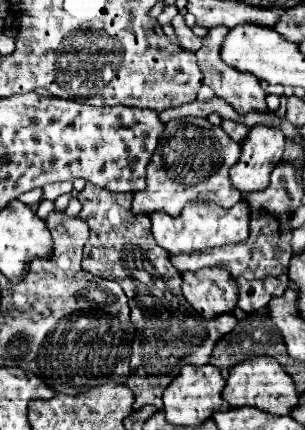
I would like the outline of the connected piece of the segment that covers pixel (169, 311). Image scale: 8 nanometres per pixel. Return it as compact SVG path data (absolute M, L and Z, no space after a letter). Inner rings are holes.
M86 182L86 188L78 192L76 198L82 204L80 214L90 226L82 268L122 286L130 298L130 320L134 328L140 330L132 342L132 374L126 380L136 398L134 408L154 404L162 410L162 392L170 380L184 364L208 364L216 340L236 326L236 318L222 314L214 316L214 320L206 320L190 308L180 290L182 274L170 264L170 254L154 242L150 218L130 212L130 192L106 192L106 188Z

